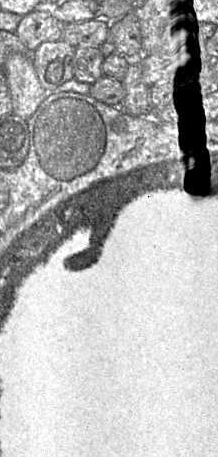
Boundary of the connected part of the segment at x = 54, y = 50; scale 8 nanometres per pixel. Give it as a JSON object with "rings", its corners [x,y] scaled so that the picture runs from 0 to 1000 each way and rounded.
{"rings":[[[289,85],[193,92],[142,129],[193,188],[239,201],[339,171],[349,105]]]}

